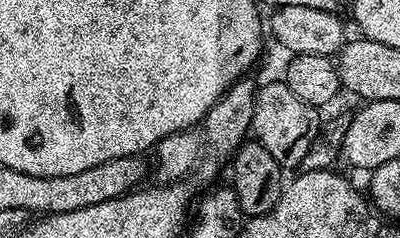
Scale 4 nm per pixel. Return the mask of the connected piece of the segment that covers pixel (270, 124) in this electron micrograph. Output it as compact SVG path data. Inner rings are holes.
M276 79L269 85L261 84L256 90L256 102L254 103L254 119L252 120L251 132L255 140L260 142L270 155L285 170L295 170L306 157L306 151L314 143L314 135L318 135L322 124L321 110L315 105L306 103L290 91L290 87L283 80Z

